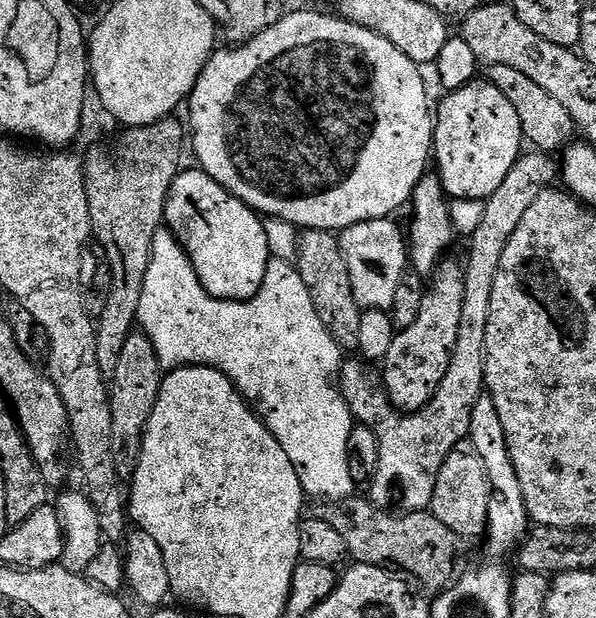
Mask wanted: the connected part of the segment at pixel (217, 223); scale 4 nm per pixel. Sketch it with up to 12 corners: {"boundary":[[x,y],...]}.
{"boundary":[[199,169],[181,170],[167,230],[215,299],[253,299],[264,222]]}

